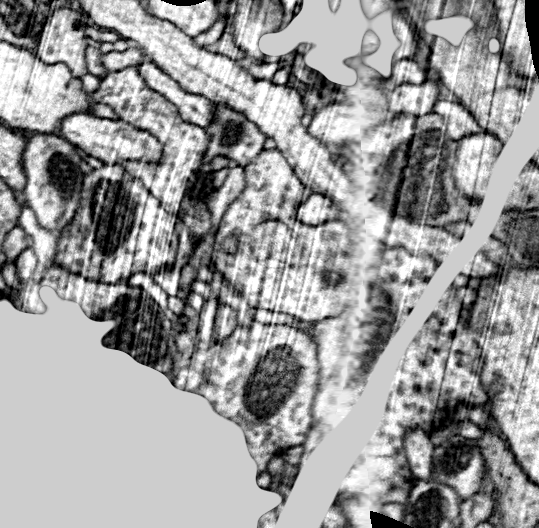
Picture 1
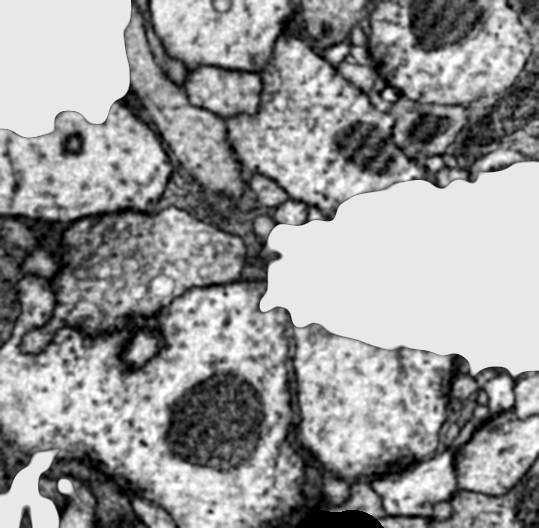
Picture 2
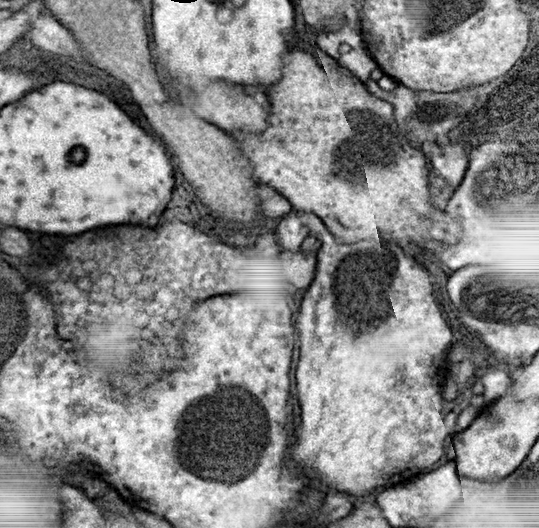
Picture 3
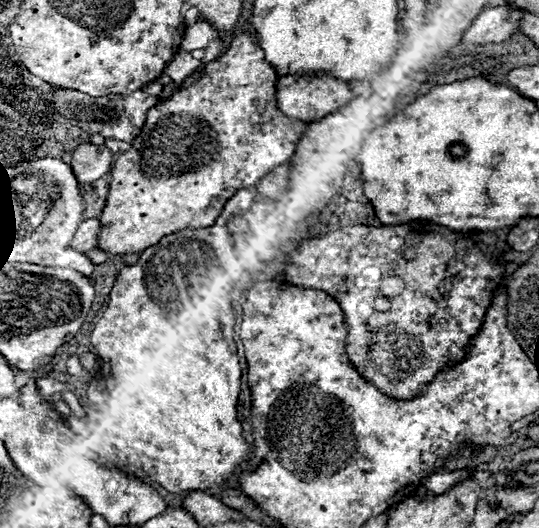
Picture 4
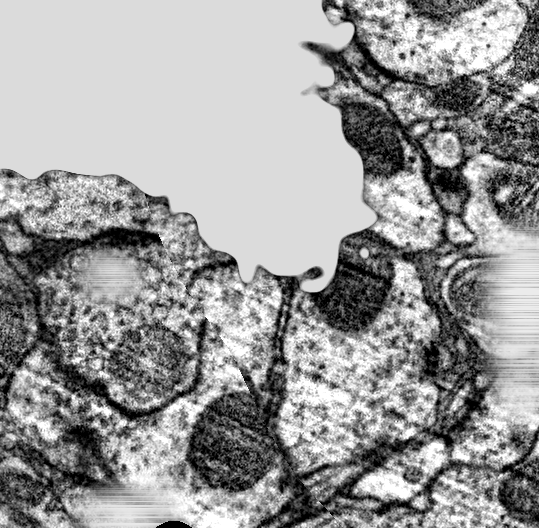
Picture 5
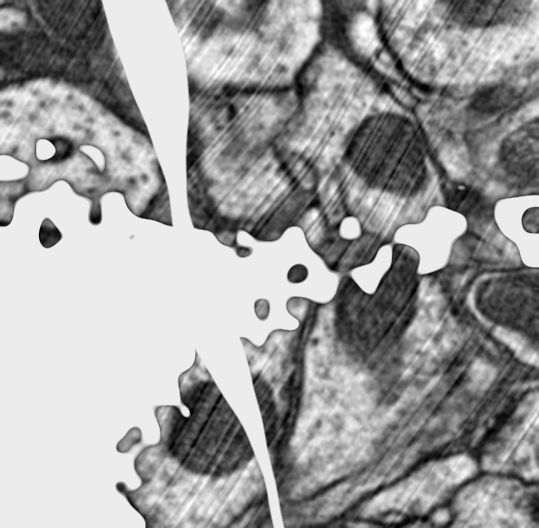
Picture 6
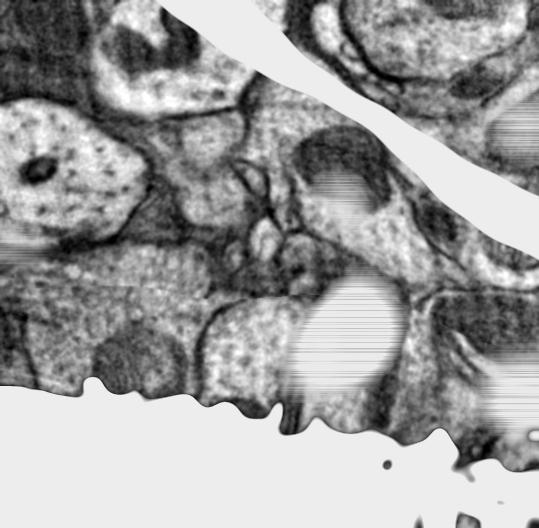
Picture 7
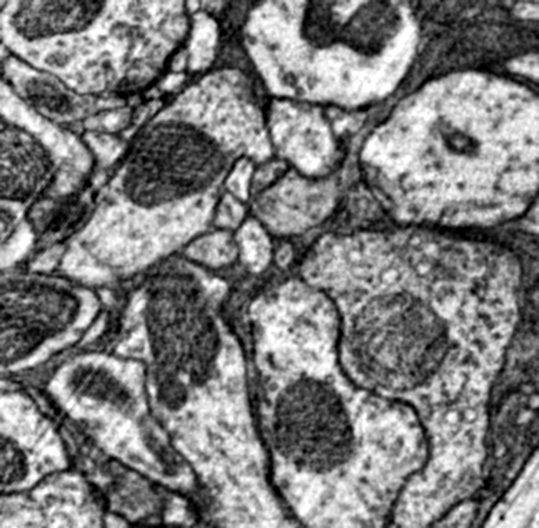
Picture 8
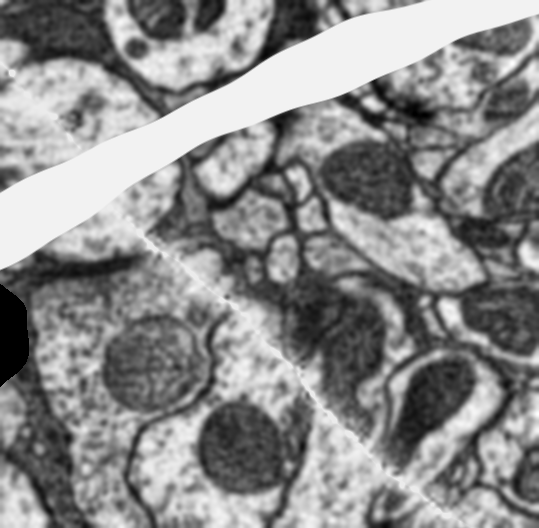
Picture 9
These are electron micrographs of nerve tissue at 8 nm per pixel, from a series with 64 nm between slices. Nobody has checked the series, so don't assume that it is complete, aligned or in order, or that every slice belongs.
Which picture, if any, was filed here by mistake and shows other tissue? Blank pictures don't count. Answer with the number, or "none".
1

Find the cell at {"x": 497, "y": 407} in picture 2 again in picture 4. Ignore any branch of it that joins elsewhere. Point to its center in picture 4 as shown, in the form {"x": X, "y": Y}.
{"x": 47, "y": 387}

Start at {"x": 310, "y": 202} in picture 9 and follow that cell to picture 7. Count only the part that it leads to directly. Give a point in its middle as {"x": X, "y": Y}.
{"x": 287, "y": 218}

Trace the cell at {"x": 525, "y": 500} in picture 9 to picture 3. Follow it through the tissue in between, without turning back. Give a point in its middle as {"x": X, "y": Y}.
{"x": 499, "y": 440}

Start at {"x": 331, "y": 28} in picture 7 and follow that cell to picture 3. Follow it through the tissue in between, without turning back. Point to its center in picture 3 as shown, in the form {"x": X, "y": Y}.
{"x": 352, "y": 37}

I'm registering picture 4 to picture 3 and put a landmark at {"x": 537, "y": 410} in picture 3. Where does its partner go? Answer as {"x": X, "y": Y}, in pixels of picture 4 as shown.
{"x": 4, "y": 415}

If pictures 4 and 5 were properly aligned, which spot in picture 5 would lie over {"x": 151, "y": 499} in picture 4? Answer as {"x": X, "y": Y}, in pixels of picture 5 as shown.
{"x": 371, "y": 475}

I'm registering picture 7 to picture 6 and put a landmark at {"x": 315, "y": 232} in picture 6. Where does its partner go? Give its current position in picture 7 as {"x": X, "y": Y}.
{"x": 271, "y": 240}

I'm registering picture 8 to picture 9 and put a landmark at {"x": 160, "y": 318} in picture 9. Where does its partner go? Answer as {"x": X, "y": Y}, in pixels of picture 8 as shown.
{"x": 391, "y": 294}

